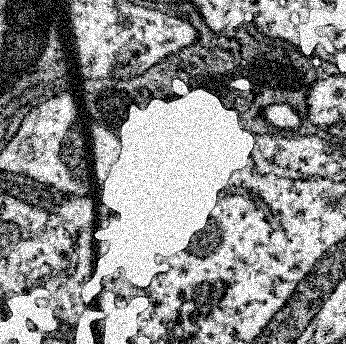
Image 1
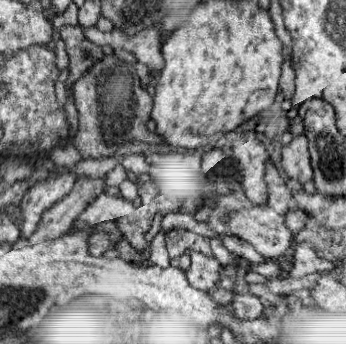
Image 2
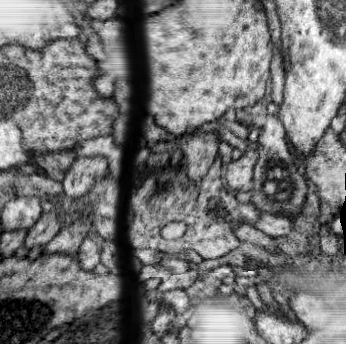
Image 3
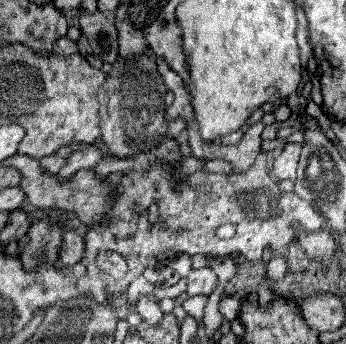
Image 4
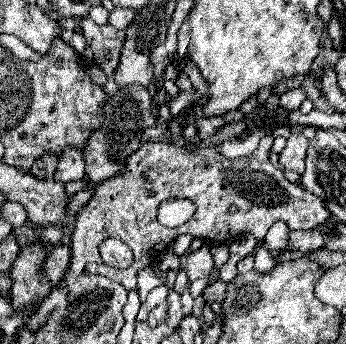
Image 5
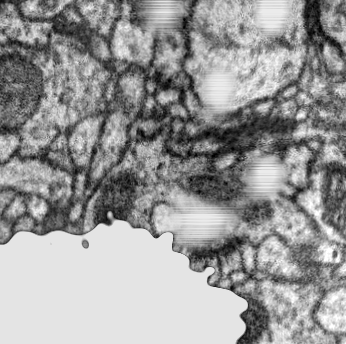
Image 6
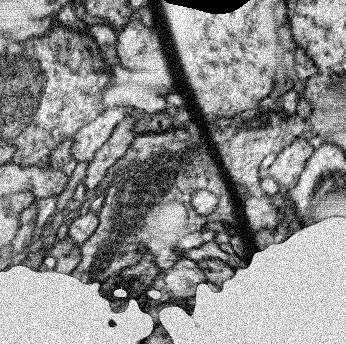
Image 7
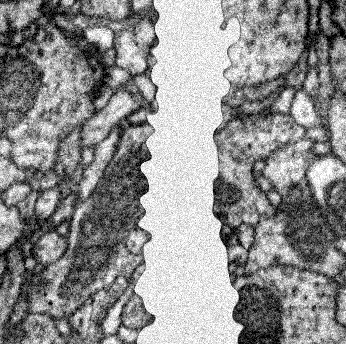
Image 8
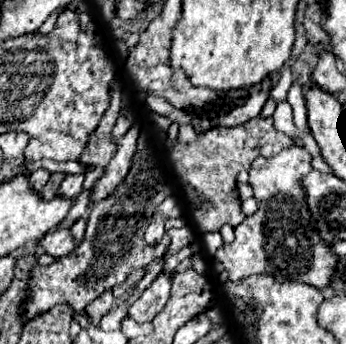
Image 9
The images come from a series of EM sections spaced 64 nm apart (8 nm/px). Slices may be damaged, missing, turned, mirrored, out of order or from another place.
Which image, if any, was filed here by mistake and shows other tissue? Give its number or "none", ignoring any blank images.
1

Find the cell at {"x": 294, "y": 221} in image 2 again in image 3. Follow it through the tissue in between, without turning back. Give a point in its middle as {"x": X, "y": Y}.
{"x": 246, "y": 232}

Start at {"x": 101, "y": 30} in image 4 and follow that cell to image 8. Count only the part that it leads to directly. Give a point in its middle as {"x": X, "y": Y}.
{"x": 111, "y": 0}

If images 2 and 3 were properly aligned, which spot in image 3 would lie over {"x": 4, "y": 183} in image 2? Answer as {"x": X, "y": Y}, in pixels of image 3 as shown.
{"x": 45, "y": 173}

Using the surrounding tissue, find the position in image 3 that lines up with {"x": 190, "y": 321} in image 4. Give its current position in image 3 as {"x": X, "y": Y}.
{"x": 172, "y": 309}

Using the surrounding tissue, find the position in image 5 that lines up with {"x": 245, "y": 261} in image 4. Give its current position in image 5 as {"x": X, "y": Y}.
{"x": 249, "y": 242}

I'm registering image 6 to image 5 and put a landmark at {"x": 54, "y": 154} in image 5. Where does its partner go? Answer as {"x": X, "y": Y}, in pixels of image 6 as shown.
{"x": 67, "y": 141}

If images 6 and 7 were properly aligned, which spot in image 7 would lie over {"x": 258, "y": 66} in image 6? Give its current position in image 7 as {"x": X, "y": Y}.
{"x": 235, "y": 82}

